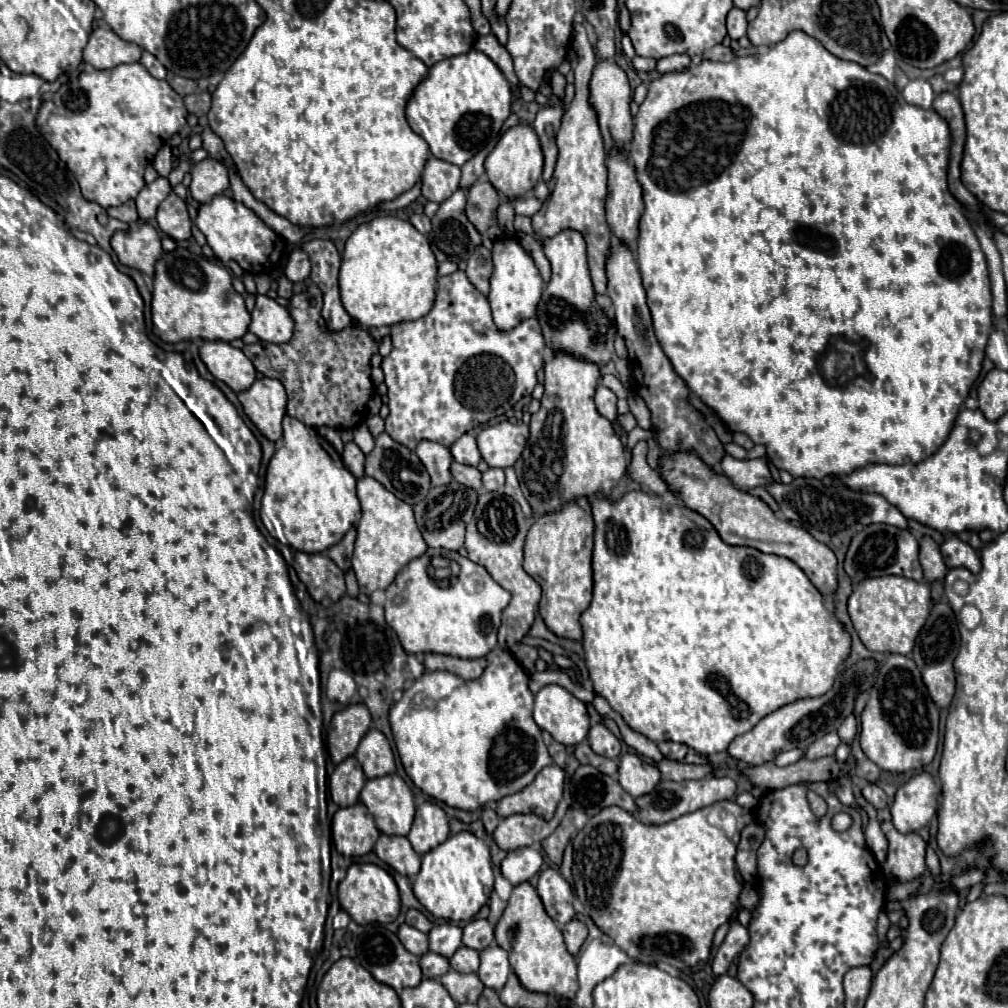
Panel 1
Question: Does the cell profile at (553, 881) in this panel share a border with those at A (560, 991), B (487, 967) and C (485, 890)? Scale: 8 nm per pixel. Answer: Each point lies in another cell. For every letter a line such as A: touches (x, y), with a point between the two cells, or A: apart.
A: touches (544, 908)
B: apart
C: apart

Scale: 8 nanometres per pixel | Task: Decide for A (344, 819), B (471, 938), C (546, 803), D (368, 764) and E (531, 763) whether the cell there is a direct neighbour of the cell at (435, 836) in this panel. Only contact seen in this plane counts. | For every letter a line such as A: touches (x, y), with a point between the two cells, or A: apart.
A: apart
B: apart
C: apart
D: apart
E: touches (436, 801)

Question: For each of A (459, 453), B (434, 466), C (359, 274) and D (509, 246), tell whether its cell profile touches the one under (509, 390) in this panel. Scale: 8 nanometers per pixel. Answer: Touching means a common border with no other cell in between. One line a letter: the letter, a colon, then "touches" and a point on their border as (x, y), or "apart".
A: touches (458, 438)
B: touches (433, 441)
C: touches (426, 313)
D: touches (494, 321)

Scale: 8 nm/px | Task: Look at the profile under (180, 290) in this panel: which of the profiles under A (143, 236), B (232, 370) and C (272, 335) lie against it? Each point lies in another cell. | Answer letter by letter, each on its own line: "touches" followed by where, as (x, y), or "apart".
A: touches (155, 263)
B: touches (216, 340)
C: touches (250, 322)

